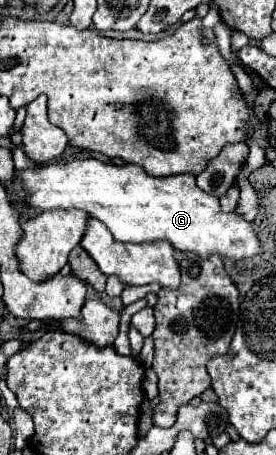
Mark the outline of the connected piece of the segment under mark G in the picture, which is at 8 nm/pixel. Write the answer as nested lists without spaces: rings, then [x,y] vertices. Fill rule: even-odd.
[[[96,158],[88,160],[72,160],[72,162],[54,162],[46,166],[38,166],[32,170],[16,172],[16,178],[22,182],[22,190],[26,194],[26,204],[34,210],[84,210],[98,218],[118,242],[132,242],[132,244],[148,244],[166,240],[180,252],[198,254],[202,258],[210,258],[218,254],[220,258],[230,260],[246,260],[260,254],[260,236],[254,232],[254,222],[248,222],[238,212],[222,212],[220,202],[216,196],[200,190],[196,186],[194,176],[178,174],[168,178],[154,178],[144,172],[144,168],[126,164],[102,164]]]

